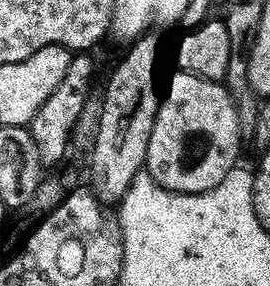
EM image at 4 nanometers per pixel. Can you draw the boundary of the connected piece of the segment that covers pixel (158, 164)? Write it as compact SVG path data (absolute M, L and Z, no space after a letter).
M179 71L168 83L166 80L165 90L159 100L153 133L149 137L145 171L154 183L167 191L176 191L178 195L211 191L237 165L238 159L235 158L239 155L239 143L241 144L241 136L237 109L222 82L202 79L200 75L191 75L188 71Z

